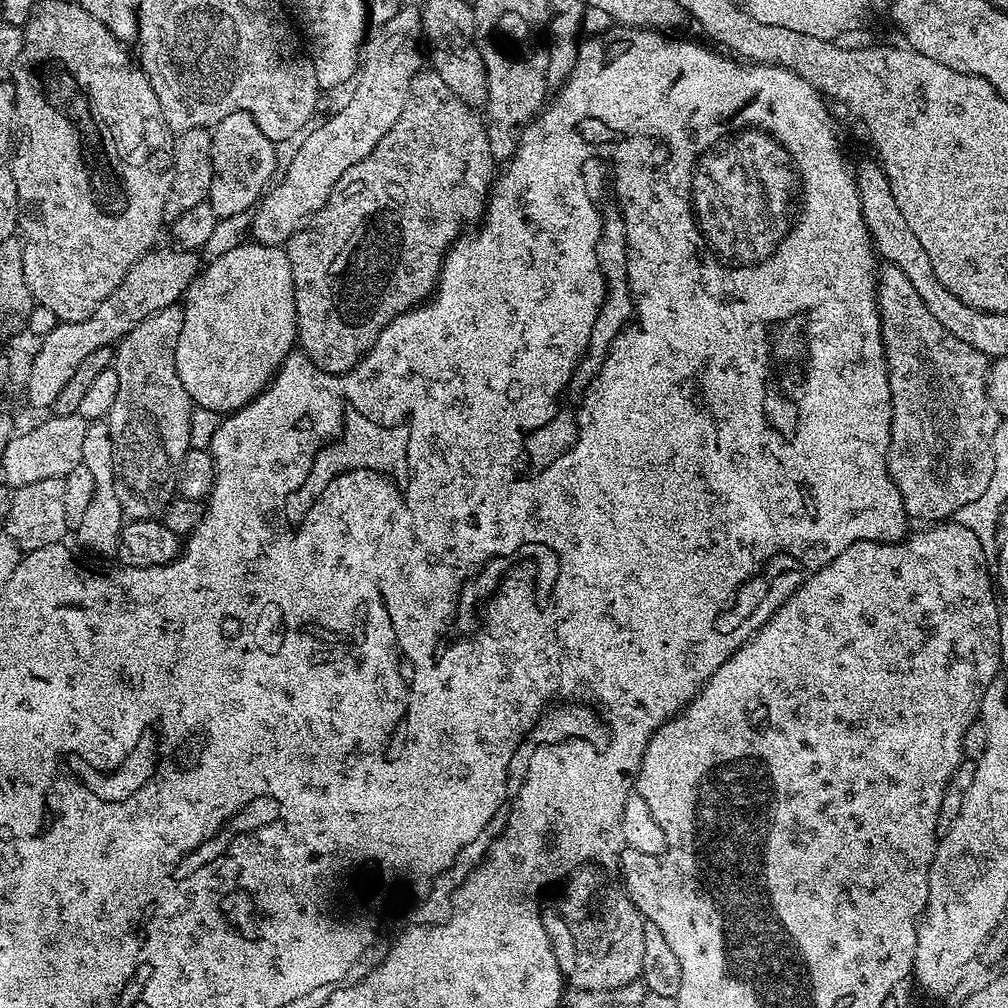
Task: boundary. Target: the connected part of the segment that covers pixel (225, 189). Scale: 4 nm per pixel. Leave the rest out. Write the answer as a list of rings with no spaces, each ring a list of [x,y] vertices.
[[[245,112],[227,115],[222,122],[216,124],[211,133],[214,174],[210,182],[208,200],[214,214],[221,218],[247,212],[273,183],[272,175],[276,172],[276,160],[278,161],[277,147],[258,128],[253,116]]]

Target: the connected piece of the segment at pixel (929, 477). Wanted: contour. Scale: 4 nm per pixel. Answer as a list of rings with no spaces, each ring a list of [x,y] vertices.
[[[885,263],[876,278],[876,306],[880,309],[880,338],[884,344],[884,361],[888,364],[888,382],[892,399],[888,473],[902,494],[904,508],[913,521],[944,522],[955,517],[962,506],[982,498],[990,477],[994,475],[992,439],[1002,423],[988,398],[989,361],[960,338],[954,338],[926,310],[918,290],[898,266]]]

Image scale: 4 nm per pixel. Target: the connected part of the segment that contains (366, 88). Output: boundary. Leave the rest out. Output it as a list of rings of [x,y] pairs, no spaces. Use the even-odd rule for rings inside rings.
[[[405,3],[390,22],[379,25],[376,33],[373,31],[367,37],[362,48],[358,79],[348,101],[325,124],[316,129],[313,127],[299,141],[296,153],[287,161],[284,181],[267,191],[251,215],[250,236],[255,243],[287,245],[288,239],[299,232],[318,210],[322,210],[338,178],[342,178],[350,166],[362,162],[362,158],[386,138],[386,130],[398,122],[398,114],[402,114],[406,106],[412,79],[422,71],[420,56],[422,60],[424,26],[421,13],[419,7]]]

